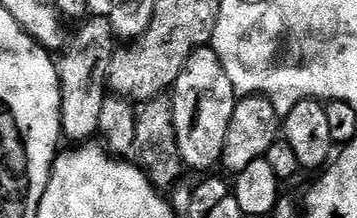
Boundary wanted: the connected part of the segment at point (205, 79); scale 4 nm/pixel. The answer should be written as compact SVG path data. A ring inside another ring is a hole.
M210 45L196 49L196 53L188 57L188 65L184 65L172 88L172 102L176 141L183 164L189 170L191 167L194 171L202 171L198 173L217 168L222 161L224 143L228 141L228 125L232 125L236 96L220 57Z

